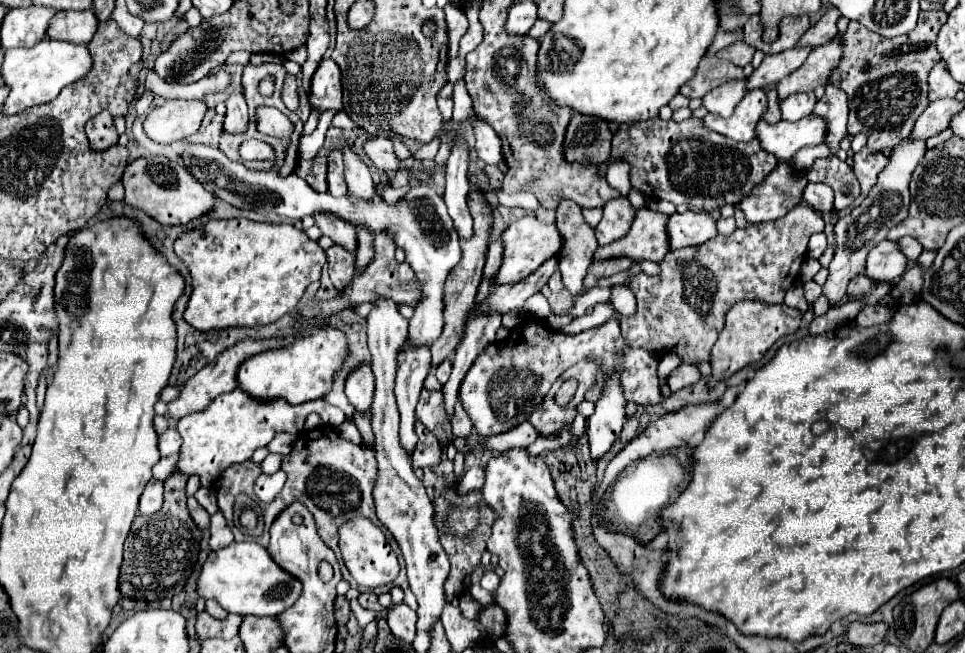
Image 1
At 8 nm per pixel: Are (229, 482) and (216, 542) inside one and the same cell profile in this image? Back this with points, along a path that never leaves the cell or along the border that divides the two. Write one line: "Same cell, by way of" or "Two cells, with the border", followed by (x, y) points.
Two cells, with the border (219, 511), (223, 513), (223, 516), (226, 520)

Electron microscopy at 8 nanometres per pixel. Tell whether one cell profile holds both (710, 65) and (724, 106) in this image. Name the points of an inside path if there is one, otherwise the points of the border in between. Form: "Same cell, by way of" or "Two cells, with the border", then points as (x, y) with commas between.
Two cells, with the border (703, 99), (705, 94), (708, 94), (713, 88), (717, 88), (717, 86), (725, 85), (730, 81), (746, 79)

